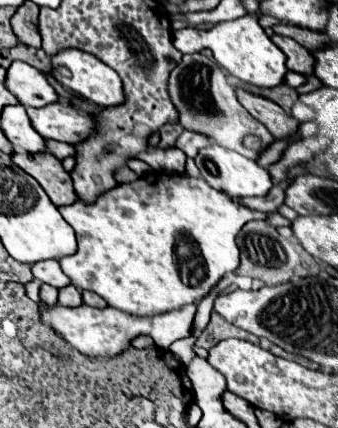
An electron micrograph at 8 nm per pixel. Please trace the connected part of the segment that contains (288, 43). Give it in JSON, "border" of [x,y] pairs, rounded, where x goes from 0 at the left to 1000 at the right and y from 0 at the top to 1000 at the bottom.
{"border":[[[808,79],[802,93],[849,131],[849,159],[855,164],[885,168],[885,173],[926,173],[932,140],[926,140],[926,126],[908,112],[896,112],[891,103],[879,103],[867,89],[849,89],[849,84]]]}

